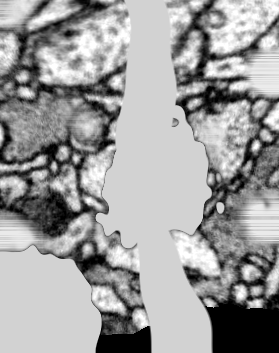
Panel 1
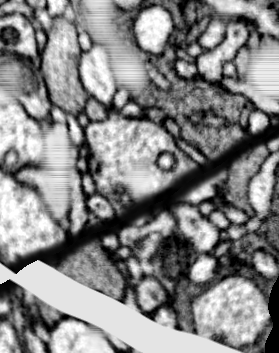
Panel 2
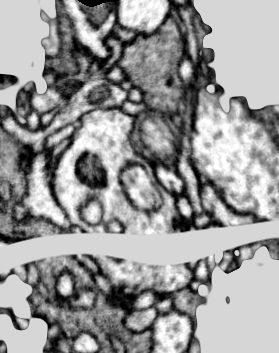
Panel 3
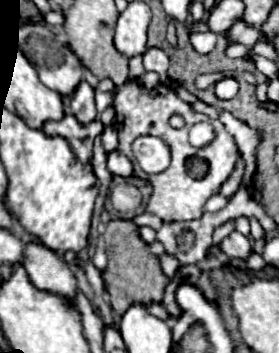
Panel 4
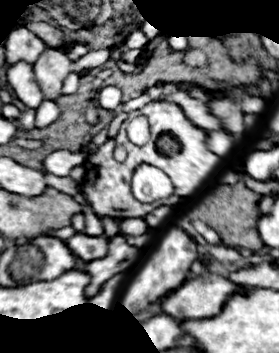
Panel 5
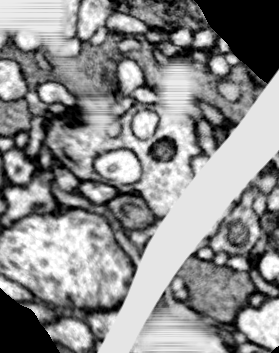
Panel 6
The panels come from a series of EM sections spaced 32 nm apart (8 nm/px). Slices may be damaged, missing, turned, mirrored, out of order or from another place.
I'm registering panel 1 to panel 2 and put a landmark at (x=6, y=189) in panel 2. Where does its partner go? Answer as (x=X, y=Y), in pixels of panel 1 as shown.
(x=183, y=20)

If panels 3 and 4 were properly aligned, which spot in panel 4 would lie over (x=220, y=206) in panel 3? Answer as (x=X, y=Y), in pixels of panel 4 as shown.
(x=76, y=145)

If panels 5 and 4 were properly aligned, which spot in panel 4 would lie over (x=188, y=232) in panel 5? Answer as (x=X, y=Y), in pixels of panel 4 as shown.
(x=92, y=234)

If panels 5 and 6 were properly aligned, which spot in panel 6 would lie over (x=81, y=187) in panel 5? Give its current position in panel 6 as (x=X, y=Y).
(x=48, y=117)

